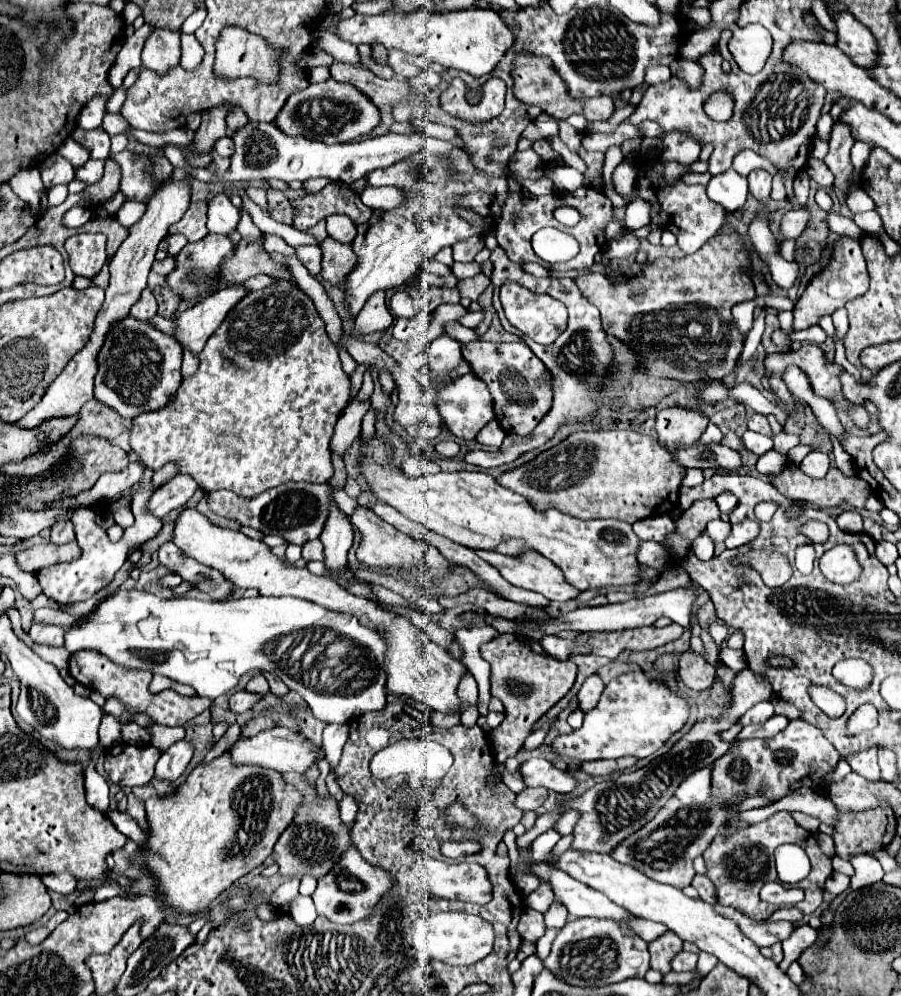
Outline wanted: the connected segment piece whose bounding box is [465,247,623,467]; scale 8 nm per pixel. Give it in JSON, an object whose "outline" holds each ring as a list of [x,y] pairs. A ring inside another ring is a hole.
{"outline":[[[497,247],[491,253],[491,259],[481,269],[495,283],[493,307],[497,309],[497,314],[503,328],[507,332],[518,335],[529,345],[529,349],[545,363],[545,367],[553,375],[553,391],[555,391],[555,401],[553,401],[551,411],[547,413],[547,417],[537,425],[537,429],[531,435],[525,435],[525,437],[507,435],[507,439],[503,441],[503,449],[497,449],[497,451],[471,451],[465,457],[467,463],[479,465],[479,467],[495,467],[495,465],[509,463],[509,461],[517,459],[519,455],[523,455],[523,453],[527,453],[531,449],[541,447],[563,425],[591,421],[593,415],[599,411],[599,403],[603,401],[603,397],[609,391],[609,387],[605,387],[605,381],[611,381],[613,385],[617,385],[617,381],[613,381],[613,375],[621,375],[623,371],[615,365],[615,351],[613,351],[613,347],[607,341],[607,333],[603,333],[601,317],[599,317],[595,305],[591,305],[587,299],[581,297],[581,293],[579,293],[577,285],[573,283],[573,279],[557,279],[557,277],[535,279],[535,277],[523,273],[521,271],[521,265],[509,261],[509,257],[505,255],[505,251],[501,247]],[[503,281],[523,283],[527,289],[539,289],[539,293],[549,293],[551,297],[555,297],[561,303],[565,303],[565,307],[569,309],[569,323],[567,323],[567,329],[555,339],[555,343],[551,343],[551,345],[539,345],[539,343],[531,341],[529,337],[523,335],[517,328],[511,325],[504,315],[501,301],[499,301],[499,287],[503,285]]]}

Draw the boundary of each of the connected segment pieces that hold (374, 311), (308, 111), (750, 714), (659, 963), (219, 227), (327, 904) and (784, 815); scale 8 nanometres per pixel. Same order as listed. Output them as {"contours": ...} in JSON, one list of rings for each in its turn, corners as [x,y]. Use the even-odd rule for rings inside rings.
{"contours":[[[[375,293],[365,307],[361,309],[361,313],[355,317],[355,325],[353,325],[353,333],[363,337],[375,331],[387,331],[389,325],[393,323],[391,313],[387,311],[385,305],[385,293]]],[[[329,77],[323,83],[311,83],[307,89],[293,93],[275,123],[289,135],[303,135],[323,143],[349,143],[361,135],[369,135],[381,123],[381,113],[355,85],[343,85]]],[[[761,701],[757,705],[753,705],[739,721],[737,725],[745,727],[745,725],[753,725],[753,723],[763,723],[767,721],[769,717],[773,717],[773,705],[769,701]]],[[[667,931],[665,935],[661,935],[659,939],[649,943],[649,953],[651,953],[651,967],[659,969],[663,973],[669,973],[671,967],[671,955],[679,953],[679,937],[675,937],[675,933]]],[[[217,195],[209,201],[209,219],[207,229],[211,233],[231,235],[237,229],[239,223],[239,209],[231,205],[231,201],[225,195]]],[[[351,845],[341,861],[323,877],[319,879],[319,885],[315,893],[311,895],[317,915],[327,917],[331,923],[355,923],[363,917],[367,917],[369,909],[377,903],[377,899],[391,887],[391,877],[379,867],[373,867],[363,861],[359,851]]],[[[779,811],[761,823],[753,823],[745,829],[737,829],[733,835],[723,835],[723,831],[715,835],[715,841],[711,841],[711,845],[703,853],[703,859],[707,865],[705,875],[713,881],[715,889],[717,889],[717,903],[729,905],[755,921],[767,919],[775,911],[775,905],[763,903],[759,899],[759,889],[763,887],[765,881],[775,881],[777,871],[775,871],[773,851],[783,843],[795,843],[795,845],[803,847],[811,859],[811,873],[805,879],[805,899],[797,907],[803,911],[803,915],[811,915],[815,909],[819,909],[823,905],[825,879],[833,871],[831,859],[827,855],[823,855],[813,833],[809,833],[807,829],[797,825],[793,819],[793,813],[789,813],[789,811]]]]}

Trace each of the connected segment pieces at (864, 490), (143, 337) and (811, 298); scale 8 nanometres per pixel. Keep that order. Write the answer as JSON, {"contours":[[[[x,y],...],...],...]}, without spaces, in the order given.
{"contours":[[[[789,465],[779,475],[775,475],[771,481],[777,487],[777,491],[783,493],[785,497],[799,499],[799,501],[805,501],[805,503],[811,503],[811,505],[817,505],[817,507],[833,507],[833,505],[839,505],[841,501],[849,501],[853,507],[861,509],[861,507],[865,507],[867,499],[871,497],[871,487],[867,485],[867,481],[863,481],[859,475],[847,477],[837,467],[829,469],[829,473],[823,479],[813,479],[813,477],[803,475],[797,467]]],[[[127,317],[111,327],[111,331],[107,333],[107,341],[101,347],[101,353],[97,359],[99,373],[95,377],[95,397],[99,401],[103,401],[105,405],[113,407],[125,419],[133,419],[145,411],[159,411],[173,401],[173,397],[181,385],[181,373],[179,373],[181,359],[183,359],[183,351],[179,349],[179,345],[175,343],[175,339],[171,335],[165,335],[165,333],[153,329],[147,321],[137,321],[133,317]]],[[[841,237],[835,243],[831,263],[823,269],[823,273],[819,273],[815,279],[811,279],[805,293],[795,303],[795,309],[793,309],[795,329],[805,329],[805,327],[815,325],[823,315],[831,315],[835,309],[843,307],[847,301],[859,297],[859,295],[863,295],[867,289],[869,289],[869,275],[865,269],[865,259],[861,255],[861,245],[859,245],[859,241],[855,241],[851,237]]]]}

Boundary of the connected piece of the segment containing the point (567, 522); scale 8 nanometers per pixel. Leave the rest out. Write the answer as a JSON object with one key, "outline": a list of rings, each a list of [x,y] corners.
{"outline":[[[377,435],[369,441],[361,441],[357,469],[377,501],[395,507],[411,521],[417,521],[459,545],[471,549],[493,549],[505,555],[535,549],[551,559],[563,571],[569,585],[575,585],[579,591],[639,581],[635,557],[639,537],[625,521],[579,521],[555,509],[539,513],[523,495],[501,487],[491,475],[481,471],[441,471],[419,479],[407,477],[393,465],[393,447],[389,441]]]}

